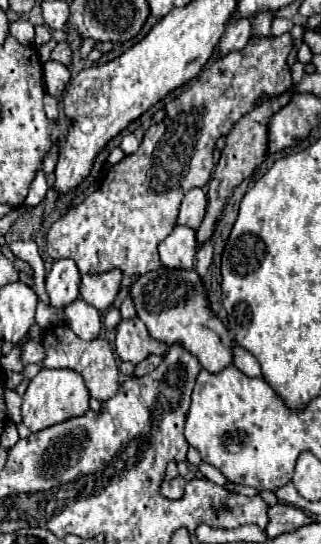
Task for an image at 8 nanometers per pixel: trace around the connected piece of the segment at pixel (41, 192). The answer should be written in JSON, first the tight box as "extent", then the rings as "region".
{"extent":[24,171,48,207],"region":[[[38,171],[36,179],[34,179],[34,181],[32,181],[32,185],[30,185],[30,193],[28,193],[28,197],[26,197],[24,205],[26,205],[26,207],[36,207],[36,205],[46,197],[46,191],[48,191],[46,175],[44,175],[42,171]]]}

